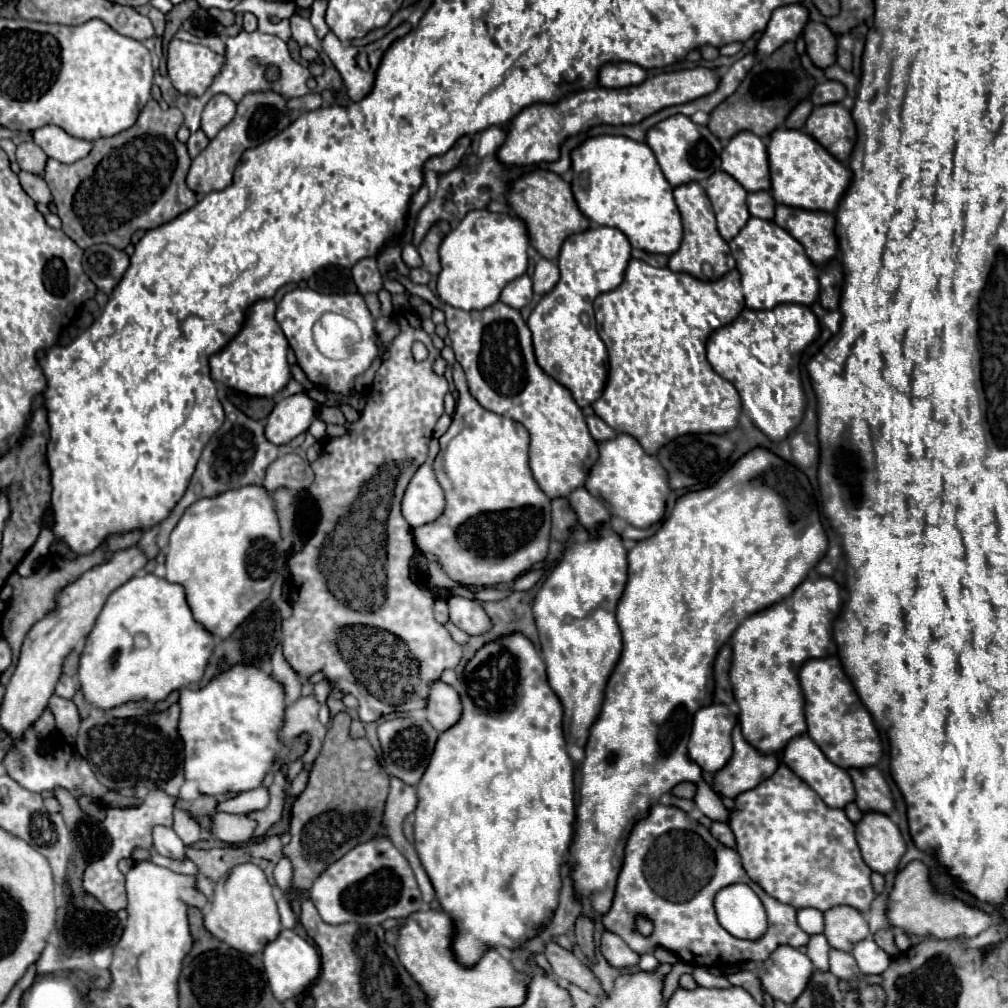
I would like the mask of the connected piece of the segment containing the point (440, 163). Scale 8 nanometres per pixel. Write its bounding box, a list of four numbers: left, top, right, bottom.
[424,136,470,174]

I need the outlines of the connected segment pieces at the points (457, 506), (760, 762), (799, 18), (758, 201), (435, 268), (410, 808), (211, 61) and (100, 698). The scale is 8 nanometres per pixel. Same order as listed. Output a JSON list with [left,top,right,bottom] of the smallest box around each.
[[416,364,550,588],[714,724,778,798],[758,4,808,54],[748,190,776,220],[418,220,450,276],[384,776,436,904],[168,38,224,96],[78,574,216,710]]

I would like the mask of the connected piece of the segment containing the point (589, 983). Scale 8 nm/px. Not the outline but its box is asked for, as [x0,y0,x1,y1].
[544,942,604,996]

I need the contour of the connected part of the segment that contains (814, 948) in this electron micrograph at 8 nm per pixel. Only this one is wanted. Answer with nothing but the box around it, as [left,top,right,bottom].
[808,934,830,970]

